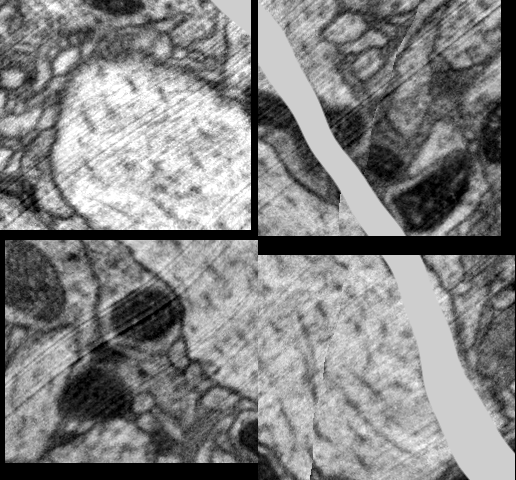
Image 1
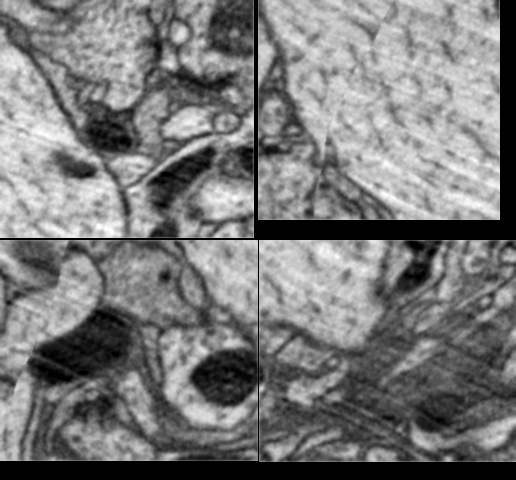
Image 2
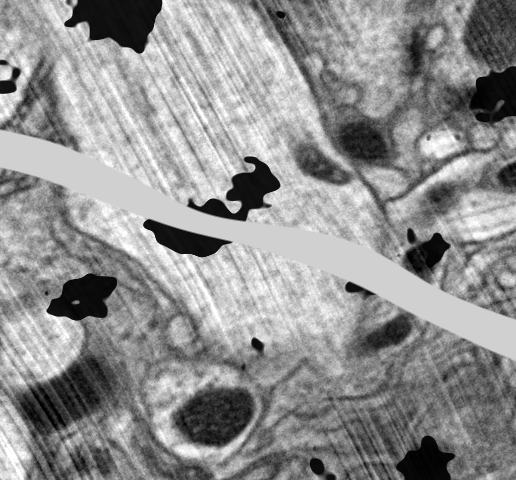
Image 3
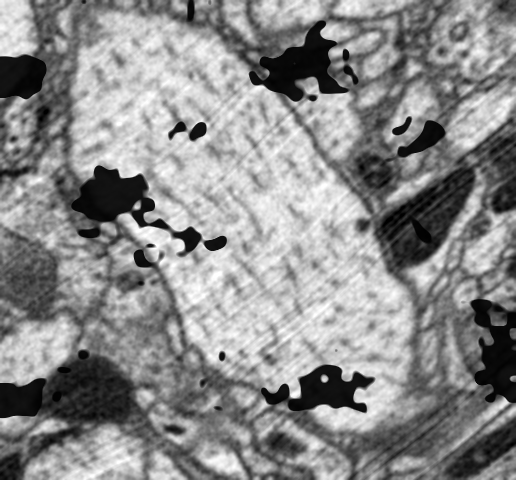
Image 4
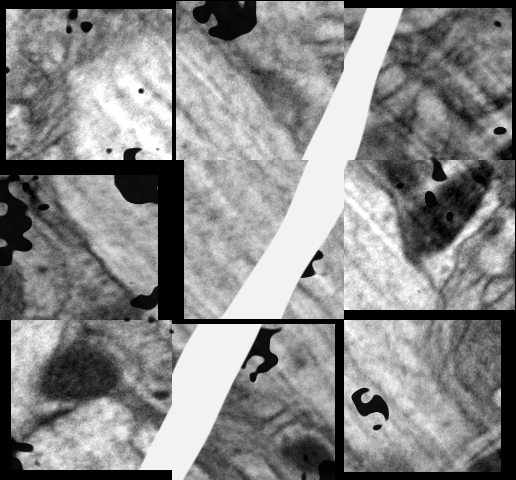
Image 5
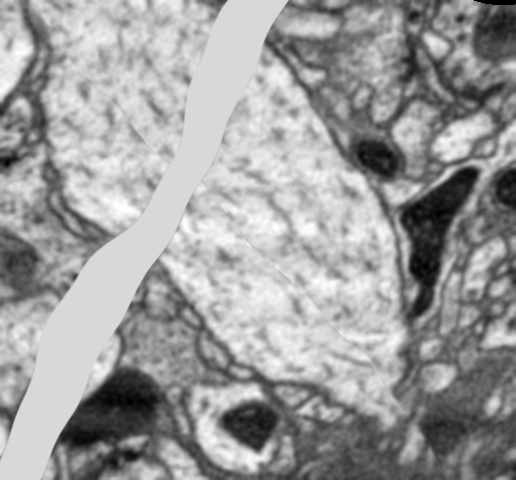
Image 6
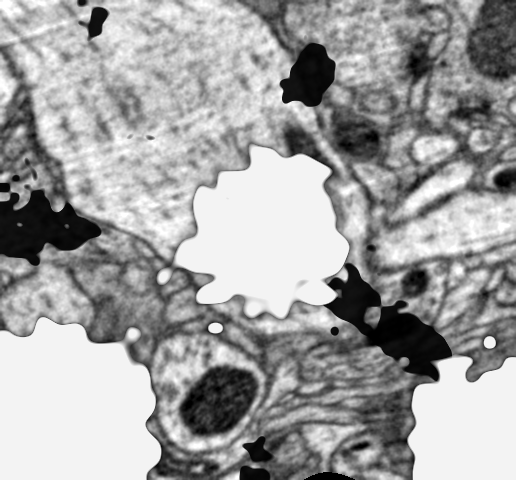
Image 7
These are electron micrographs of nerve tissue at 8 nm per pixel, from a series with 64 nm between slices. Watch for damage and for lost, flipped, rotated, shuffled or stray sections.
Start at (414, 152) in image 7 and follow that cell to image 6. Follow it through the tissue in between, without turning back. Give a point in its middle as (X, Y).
(456, 141)

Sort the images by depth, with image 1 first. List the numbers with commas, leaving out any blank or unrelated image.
1, 5, 4, 6, 2, 3, 7

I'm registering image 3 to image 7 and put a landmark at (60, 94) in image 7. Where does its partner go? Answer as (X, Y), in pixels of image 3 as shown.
(77, 73)

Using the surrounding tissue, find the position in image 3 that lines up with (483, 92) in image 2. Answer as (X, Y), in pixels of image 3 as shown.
(249, 115)

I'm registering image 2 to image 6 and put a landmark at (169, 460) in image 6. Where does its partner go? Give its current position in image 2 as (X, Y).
(141, 412)

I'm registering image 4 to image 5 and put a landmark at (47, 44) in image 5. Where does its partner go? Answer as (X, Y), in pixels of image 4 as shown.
(55, 20)

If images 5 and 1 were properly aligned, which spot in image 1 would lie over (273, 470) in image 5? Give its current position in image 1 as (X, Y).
(233, 456)

